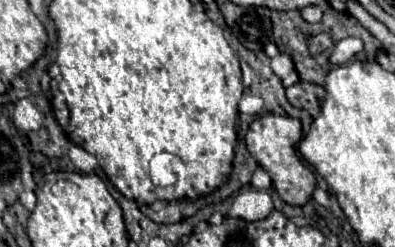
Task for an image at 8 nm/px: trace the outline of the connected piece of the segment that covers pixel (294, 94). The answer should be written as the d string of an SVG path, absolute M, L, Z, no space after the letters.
M296 82L292 86L286 88L286 98L292 106L296 108L304 108L304 110L314 110L320 106L320 96L324 94L324 90L318 84L312 82Z

